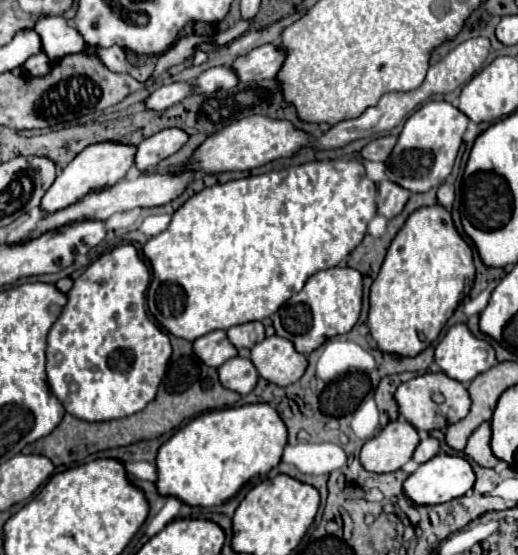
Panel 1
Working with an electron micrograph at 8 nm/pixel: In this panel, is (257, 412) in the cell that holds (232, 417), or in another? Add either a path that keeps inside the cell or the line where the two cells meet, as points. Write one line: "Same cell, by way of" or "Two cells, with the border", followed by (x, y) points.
Same cell, by way of (245, 411)

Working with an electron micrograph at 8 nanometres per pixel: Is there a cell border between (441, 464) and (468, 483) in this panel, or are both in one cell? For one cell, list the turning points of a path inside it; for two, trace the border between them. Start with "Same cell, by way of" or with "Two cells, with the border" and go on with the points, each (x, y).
Same cell, by way of (451, 480)

